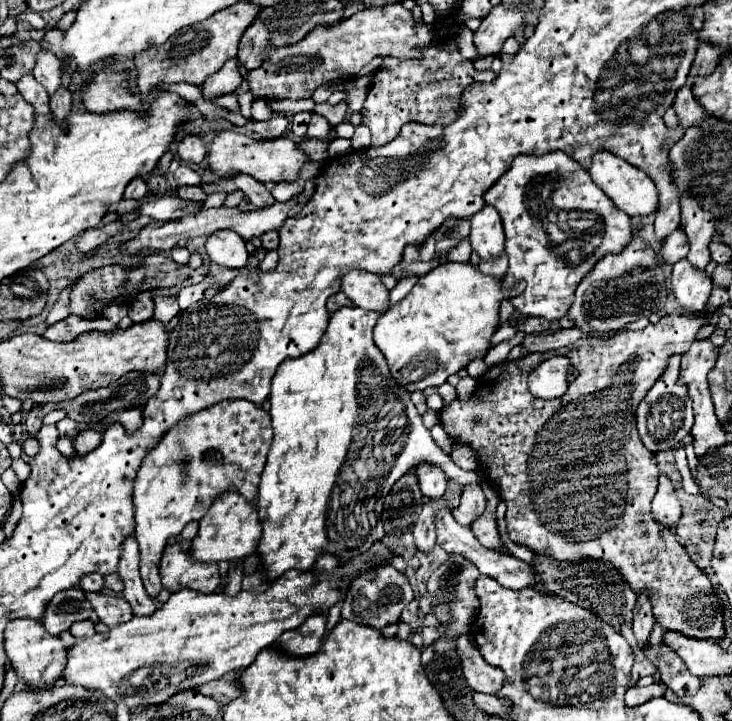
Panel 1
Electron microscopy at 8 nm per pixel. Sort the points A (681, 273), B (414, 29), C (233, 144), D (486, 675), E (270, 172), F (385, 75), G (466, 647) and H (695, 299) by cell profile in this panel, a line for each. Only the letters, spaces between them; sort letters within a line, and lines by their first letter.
A H
B
C E
D G
F

